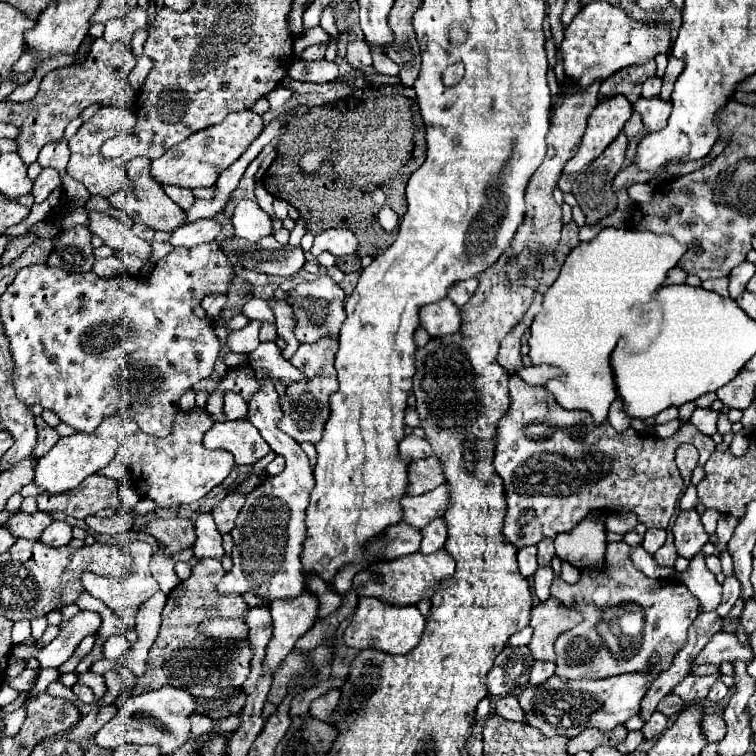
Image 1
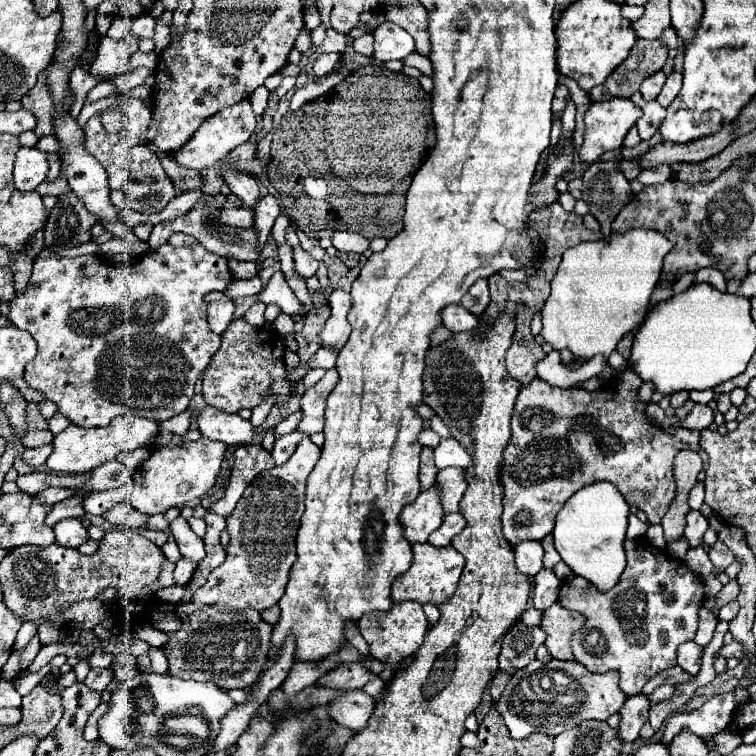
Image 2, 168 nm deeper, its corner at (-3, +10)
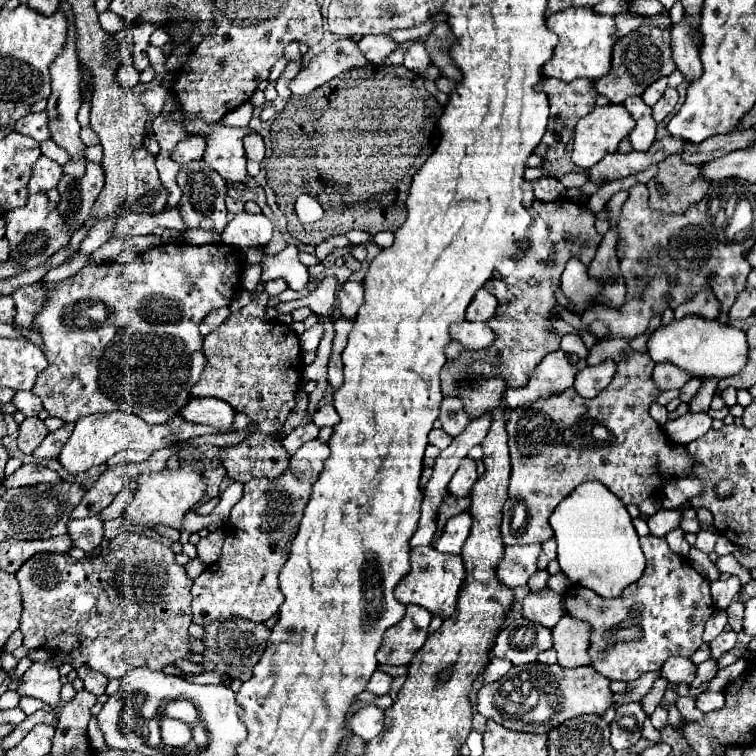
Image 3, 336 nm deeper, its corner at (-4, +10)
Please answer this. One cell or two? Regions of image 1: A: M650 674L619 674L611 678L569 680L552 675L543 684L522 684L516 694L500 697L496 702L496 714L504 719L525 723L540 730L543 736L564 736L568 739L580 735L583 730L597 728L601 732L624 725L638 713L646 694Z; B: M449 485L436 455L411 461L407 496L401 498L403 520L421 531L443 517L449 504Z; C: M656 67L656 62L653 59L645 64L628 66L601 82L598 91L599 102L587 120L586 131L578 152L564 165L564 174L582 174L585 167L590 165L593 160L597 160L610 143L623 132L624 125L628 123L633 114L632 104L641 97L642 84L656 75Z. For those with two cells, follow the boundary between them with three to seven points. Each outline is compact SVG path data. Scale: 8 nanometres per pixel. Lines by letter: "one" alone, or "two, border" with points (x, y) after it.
A: two, border (516, 694), (517, 702), (525, 717), (525, 722)
B: two, border (445, 483), (441, 483), (424, 493), (407, 495)
C: two, border (599, 101), (619, 94), (623, 95), (631, 104)

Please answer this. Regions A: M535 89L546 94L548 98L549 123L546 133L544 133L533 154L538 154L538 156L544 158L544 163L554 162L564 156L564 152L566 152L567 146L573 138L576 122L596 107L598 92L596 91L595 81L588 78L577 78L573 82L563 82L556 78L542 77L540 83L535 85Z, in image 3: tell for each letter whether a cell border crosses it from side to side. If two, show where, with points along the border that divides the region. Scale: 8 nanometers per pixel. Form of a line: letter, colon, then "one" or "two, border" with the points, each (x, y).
A: one

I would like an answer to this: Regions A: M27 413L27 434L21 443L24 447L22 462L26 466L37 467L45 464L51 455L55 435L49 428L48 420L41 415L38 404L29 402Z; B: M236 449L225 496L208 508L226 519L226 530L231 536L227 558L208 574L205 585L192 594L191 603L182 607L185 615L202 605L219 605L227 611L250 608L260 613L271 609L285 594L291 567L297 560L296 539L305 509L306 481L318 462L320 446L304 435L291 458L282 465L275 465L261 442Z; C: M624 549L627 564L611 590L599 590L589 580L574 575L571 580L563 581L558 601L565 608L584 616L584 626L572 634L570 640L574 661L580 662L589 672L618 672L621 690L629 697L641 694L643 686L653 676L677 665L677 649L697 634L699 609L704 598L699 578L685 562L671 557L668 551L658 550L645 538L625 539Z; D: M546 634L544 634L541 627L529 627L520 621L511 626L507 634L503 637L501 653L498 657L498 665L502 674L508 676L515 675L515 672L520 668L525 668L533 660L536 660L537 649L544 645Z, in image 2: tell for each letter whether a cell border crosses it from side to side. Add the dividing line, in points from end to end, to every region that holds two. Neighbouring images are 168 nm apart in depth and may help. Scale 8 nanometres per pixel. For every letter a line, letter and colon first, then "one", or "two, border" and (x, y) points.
A: two, border (51, 444), (47, 443), (36, 447), (24, 448)
B: two, border (276, 465), (264, 469), (244, 488), (232, 512), (225, 518)
C: one
D: one

